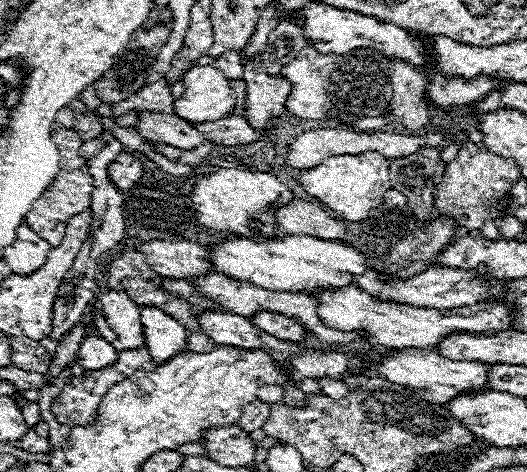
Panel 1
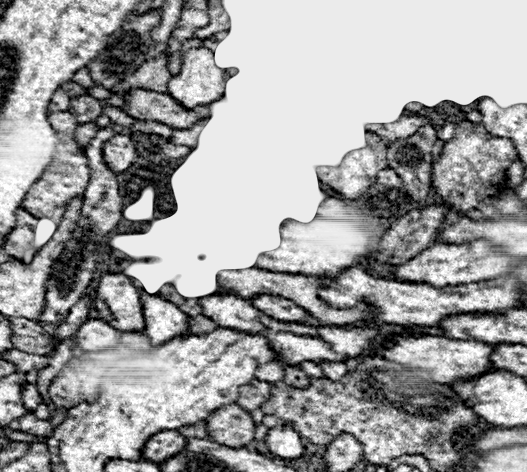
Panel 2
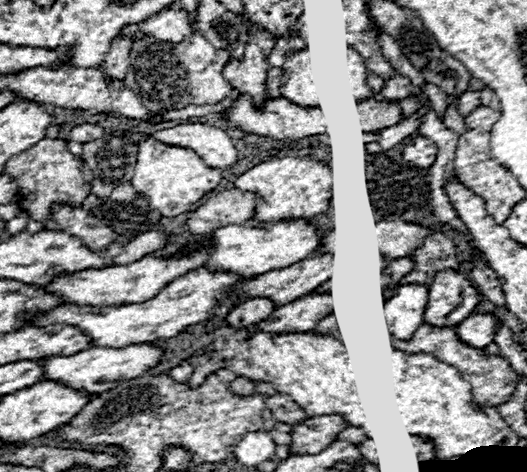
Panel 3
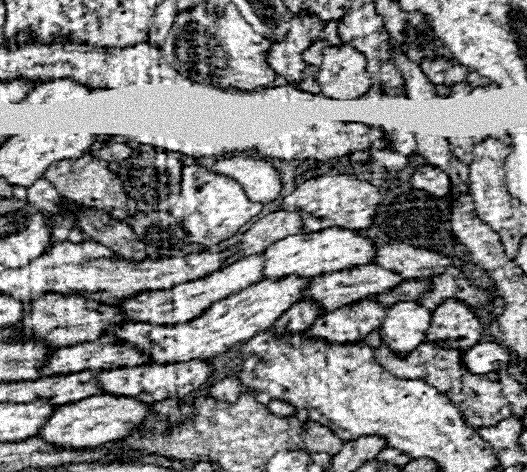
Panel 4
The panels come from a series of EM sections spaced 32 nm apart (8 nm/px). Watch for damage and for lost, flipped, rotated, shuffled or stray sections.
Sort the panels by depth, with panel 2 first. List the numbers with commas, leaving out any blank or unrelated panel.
2, 1, 3, 4

